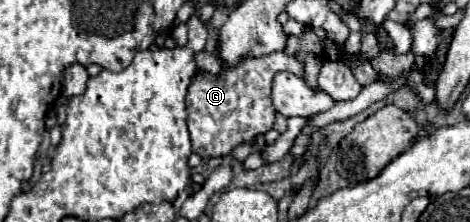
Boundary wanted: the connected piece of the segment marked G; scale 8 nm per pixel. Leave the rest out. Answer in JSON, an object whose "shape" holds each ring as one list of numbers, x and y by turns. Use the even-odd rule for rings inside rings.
{"shape":[[272,52,260,58,246,56,232,68,224,66,220,76,196,72,186,94,188,130,190,138,194,140,194,152,232,152,238,144,252,140,256,134,266,134,272,128,276,114,270,98,270,86,278,70,286,70,302,78,304,64,300,64,294,54],[200,140,206,140,206,144]]}

